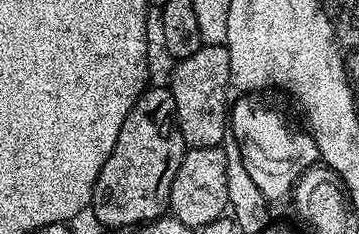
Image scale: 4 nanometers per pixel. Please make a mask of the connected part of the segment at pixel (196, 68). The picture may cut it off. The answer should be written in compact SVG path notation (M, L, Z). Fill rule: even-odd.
M203 44L199 50L192 52L192 56L177 59L173 65L174 71L172 71L170 74L168 89L172 92L172 96L176 100L176 116L178 117L178 127L182 133L183 142L185 142L187 147L192 150L195 150L196 148L212 148L213 146L222 146L224 142L224 140L222 140L222 137L227 137L228 134L228 105L226 106L226 101L229 100L230 94L232 95L232 87L230 84L230 57L228 56L225 45L208 46Z

